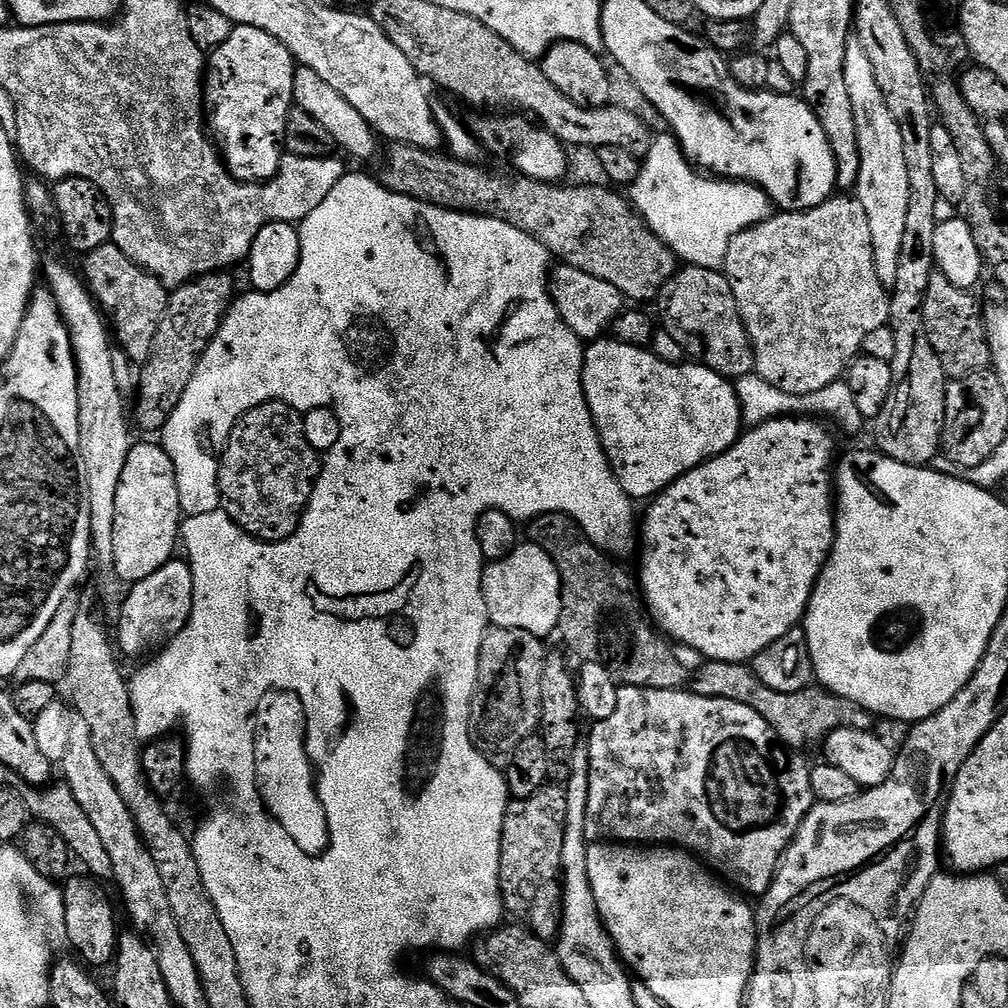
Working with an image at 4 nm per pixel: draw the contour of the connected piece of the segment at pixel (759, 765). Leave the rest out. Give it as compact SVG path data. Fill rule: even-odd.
M620 686L618 687L618 707L614 709L614 714L610 714L610 718L606 718L605 720L595 721L591 727L592 733L589 736L587 733L586 736L586 747L589 752L589 797L586 798L585 822L586 838L590 842L619 842L621 844L635 844L637 846L675 846L685 852L692 853L693 856L703 861L713 873L719 874L729 885L735 886L741 893L749 892L749 894L744 894L747 894L749 897L753 896L752 898L759 898L768 893L776 877L776 869L780 867L780 859L784 856L784 851L792 845L792 840L798 834L798 830L802 826L806 814L810 814L812 805L817 803L817 801L810 790L809 761L804 761L800 757L803 755L799 751L789 750L785 745L781 744L780 739L774 734L770 722L766 722L766 718L762 718L762 714L758 714L758 710L750 710L750 706L746 706L742 702L730 702L726 698L706 698L705 696L699 696L693 692L683 690L654 690L653 688L625 688Z

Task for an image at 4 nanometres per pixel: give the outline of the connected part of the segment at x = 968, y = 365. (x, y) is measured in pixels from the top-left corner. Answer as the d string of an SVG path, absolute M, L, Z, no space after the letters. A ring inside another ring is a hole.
M933 274L926 286L924 305L920 314L928 344L938 354L945 377L955 378L989 367L988 343L984 333L984 317L981 305L976 305L973 293L967 288L954 286L950 278Z

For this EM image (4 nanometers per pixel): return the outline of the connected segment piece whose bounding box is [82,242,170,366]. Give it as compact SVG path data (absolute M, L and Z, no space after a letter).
M114 243L98 246L98 250L87 253L83 260L82 279L101 313L111 321L115 343L118 348L120 343L121 350L129 356L125 357L133 365L144 365L150 358L154 334L158 334L158 322L168 305L169 289L158 278L130 262L130 258L126 258L126 254L122 254Z

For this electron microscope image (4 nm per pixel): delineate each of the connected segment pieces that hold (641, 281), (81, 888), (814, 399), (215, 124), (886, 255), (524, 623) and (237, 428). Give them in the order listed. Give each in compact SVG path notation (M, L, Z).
M395 142L387 147L388 157L378 179L388 191L436 208L475 212L477 216L493 216L510 222L510 226L518 226L518 230L542 242L560 264L574 266L574 270L582 270L582 274L610 282L614 290L624 295L625 301L655 301L665 282L678 271L677 265L672 264L656 268L656 236L631 203L616 193L619 191L603 183L560 188L564 186L532 180L528 176L517 175L516 180L511 180L479 168L479 163L457 160L440 150Z
M84 874L80 876L71 875L65 879L61 892L63 894L63 920L65 941L68 940L71 946L82 956L81 961L89 967L108 965L115 959L116 942L119 939L120 926L116 924L114 908L104 892L104 886L93 877Z
M755 374L739 377L735 381L734 387L736 403L740 406L741 421L748 428L756 428L759 424L779 420L781 416L790 416L793 413L803 414L808 418L817 416L825 421L833 420L834 423L841 424L848 432L860 432L864 427L866 428L864 416L858 414L858 406L854 403L854 394L850 394L850 386L846 382L831 384L809 396L786 394L782 390L778 390L776 386L770 386L770 382L766 382Z
M249 24L233 27L230 38L226 38L222 46L211 49L204 77L206 124L225 166L235 180L259 184L271 180L279 170L286 118L294 106L292 95L297 67L290 50L286 50L286 46L282 46L282 42L274 38L274 34L266 34L266 30L258 30Z
M855 38L849 39L846 46L844 73L846 90L850 93L850 106L854 110L854 126L858 134L860 155L860 169L854 195L862 202L862 210L866 210L866 222L870 226L870 242L874 250L874 270L885 288L891 290L894 278L898 276L898 254L902 254L902 234L906 234L906 206L910 206L910 178L906 175L906 154L902 154L902 133L898 130L898 122L894 122L894 114L890 114L890 109L886 107L886 98L882 98L882 90L878 90L874 66L870 66L866 50L862 50Z
M531 542L517 543L516 549L506 558L491 561L484 568L482 590L486 598L488 619L497 628L510 630L526 630L541 638L555 633L560 626L560 579L554 562L550 562L550 554Z
M271 400L269 404L259 404L254 410L241 416L234 426L224 451L220 453L220 508L242 531L258 540L271 542L285 540L294 534L300 525L304 507L310 502L316 479L322 467L321 453L315 452L302 434L303 415L281 400Z

